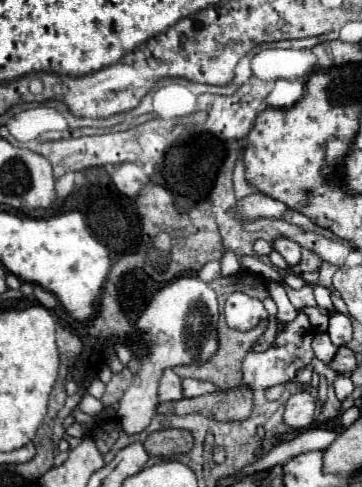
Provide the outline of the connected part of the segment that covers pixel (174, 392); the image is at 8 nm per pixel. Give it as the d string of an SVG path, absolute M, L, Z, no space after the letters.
M166 369L160 379L160 401L180 401L182 395L182 379L172 371Z

